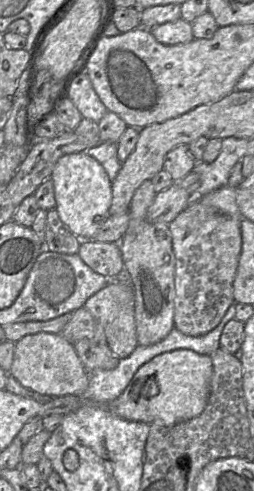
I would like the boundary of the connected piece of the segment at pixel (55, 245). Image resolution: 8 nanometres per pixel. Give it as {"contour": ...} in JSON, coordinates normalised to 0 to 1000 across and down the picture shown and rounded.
{"contour":[[[220,426],[185,432],[173,501],[177,509],[303,517],[327,489],[291,479],[240,450]]]}

